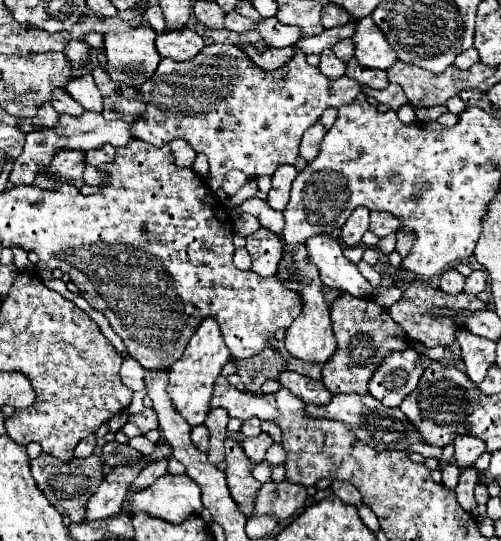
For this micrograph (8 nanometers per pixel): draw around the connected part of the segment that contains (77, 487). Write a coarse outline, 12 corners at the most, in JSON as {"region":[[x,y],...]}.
{"region":[[99,456],[29,460],[57,512],[83,522],[103,480]]}

